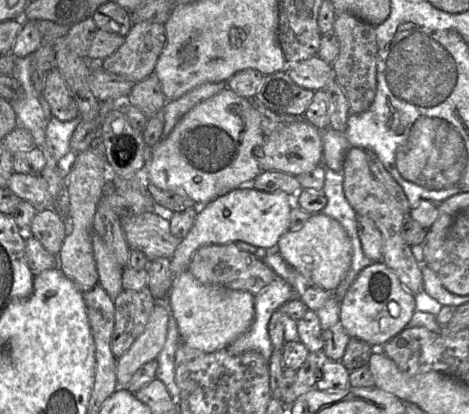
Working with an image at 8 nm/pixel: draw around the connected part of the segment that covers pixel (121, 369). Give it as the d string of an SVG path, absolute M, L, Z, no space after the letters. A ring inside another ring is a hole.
M167 299L157 300L144 332L116 361L118 386L126 386L134 373L145 363L155 360L163 349L168 331Z

